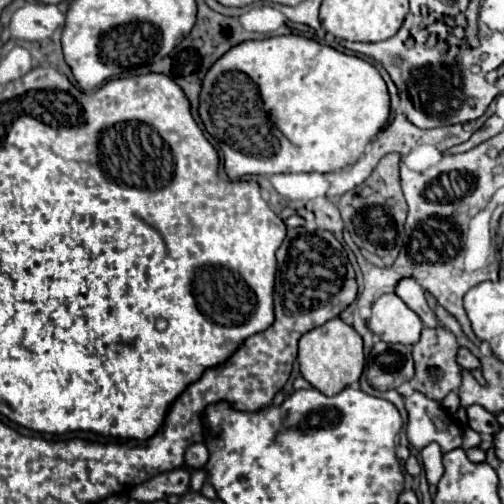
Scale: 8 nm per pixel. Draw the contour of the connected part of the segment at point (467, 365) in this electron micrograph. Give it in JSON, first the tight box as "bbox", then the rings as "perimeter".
{"bbox":[458,347,480,369],"perimeter":[[[464,347],[458,349],[458,363],[460,363],[462,369],[476,369],[476,367],[480,367],[480,361]]]}

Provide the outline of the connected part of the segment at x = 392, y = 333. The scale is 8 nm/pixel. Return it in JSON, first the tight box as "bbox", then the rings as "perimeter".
{"bbox":[368,293,422,345],"perimeter":[[[384,293],[372,303],[368,329],[386,343],[414,345],[420,339],[422,321],[396,293]]]}

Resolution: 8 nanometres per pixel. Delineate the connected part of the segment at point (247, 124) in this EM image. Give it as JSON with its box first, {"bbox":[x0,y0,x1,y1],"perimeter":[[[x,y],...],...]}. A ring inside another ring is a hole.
{"bbox":[198,35,390,179],"perimeter":[[[282,35],[240,43],[226,51],[202,79],[198,113],[222,151],[224,171],[230,179],[274,173],[332,173],[352,165],[364,153],[366,143],[386,125],[390,97],[378,69],[368,61],[302,35]]]}

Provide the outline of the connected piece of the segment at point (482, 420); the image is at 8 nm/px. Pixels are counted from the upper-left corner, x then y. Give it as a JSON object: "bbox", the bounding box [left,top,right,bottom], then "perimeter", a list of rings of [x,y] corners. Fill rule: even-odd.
{"bbox":[466,405,500,435],"perimeter":[[[480,405],[466,407],[466,415],[468,415],[468,425],[480,435],[494,435],[500,429],[500,423],[496,421],[496,417]]]}

